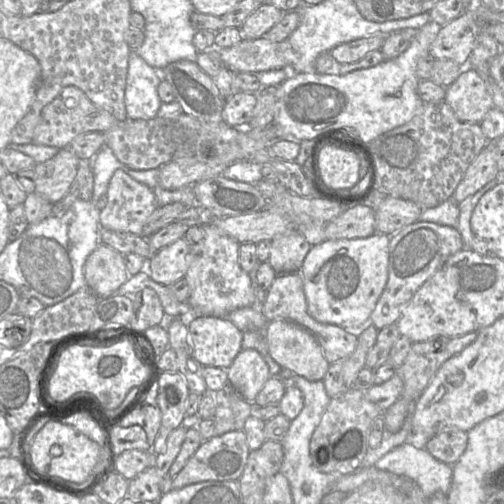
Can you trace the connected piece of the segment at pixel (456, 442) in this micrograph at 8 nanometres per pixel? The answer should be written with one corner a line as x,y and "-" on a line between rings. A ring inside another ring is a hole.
449,429
430,438
425,444
425,449
436,460
452,466
464,453
467,442
468,432

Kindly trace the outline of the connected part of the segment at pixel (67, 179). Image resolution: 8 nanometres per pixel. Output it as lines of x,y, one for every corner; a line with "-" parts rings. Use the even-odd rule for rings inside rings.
69,148
59,149
51,159
35,165
35,193
52,204
59,202
76,179
81,160

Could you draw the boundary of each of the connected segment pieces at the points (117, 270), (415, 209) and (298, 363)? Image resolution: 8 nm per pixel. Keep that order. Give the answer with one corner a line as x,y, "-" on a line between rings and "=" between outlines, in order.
104,244
87,257
83,271
87,287
99,298
112,296
130,276
123,255
=
394,197
376,200
373,206
376,216
376,231
393,235
403,227
419,221
423,210
414,202
=
287,319
271,320
265,327
265,339
271,357
282,368
292,370
310,381
324,379
330,363
315,336
306,328

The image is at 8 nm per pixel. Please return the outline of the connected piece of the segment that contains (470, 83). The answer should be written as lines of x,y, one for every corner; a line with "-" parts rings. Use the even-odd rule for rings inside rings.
469,65
446,88
444,100
462,122
480,124
494,107
486,81

